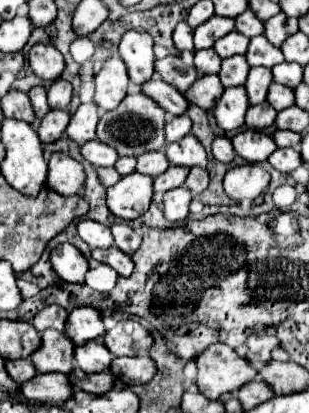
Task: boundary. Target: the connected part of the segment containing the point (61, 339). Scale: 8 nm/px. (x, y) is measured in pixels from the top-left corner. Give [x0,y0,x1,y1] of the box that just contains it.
[30,329,74,373]

